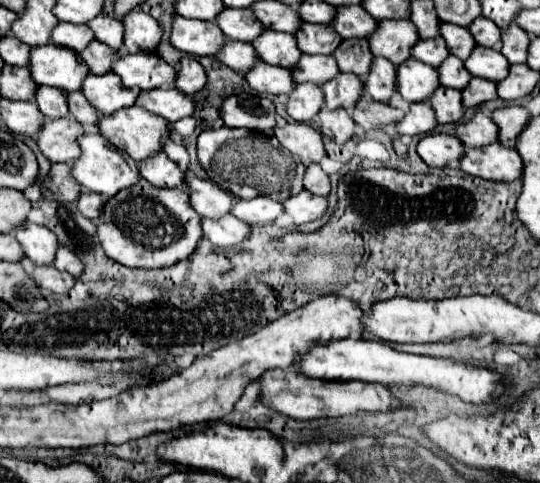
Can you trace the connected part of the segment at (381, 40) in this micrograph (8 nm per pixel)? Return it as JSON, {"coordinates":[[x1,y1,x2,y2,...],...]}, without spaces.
{"coordinates":[[383,19,377,23,377,29,367,37,371,53,377,57,389,59,393,65,409,59,409,45,417,41,417,31,405,19]]}

